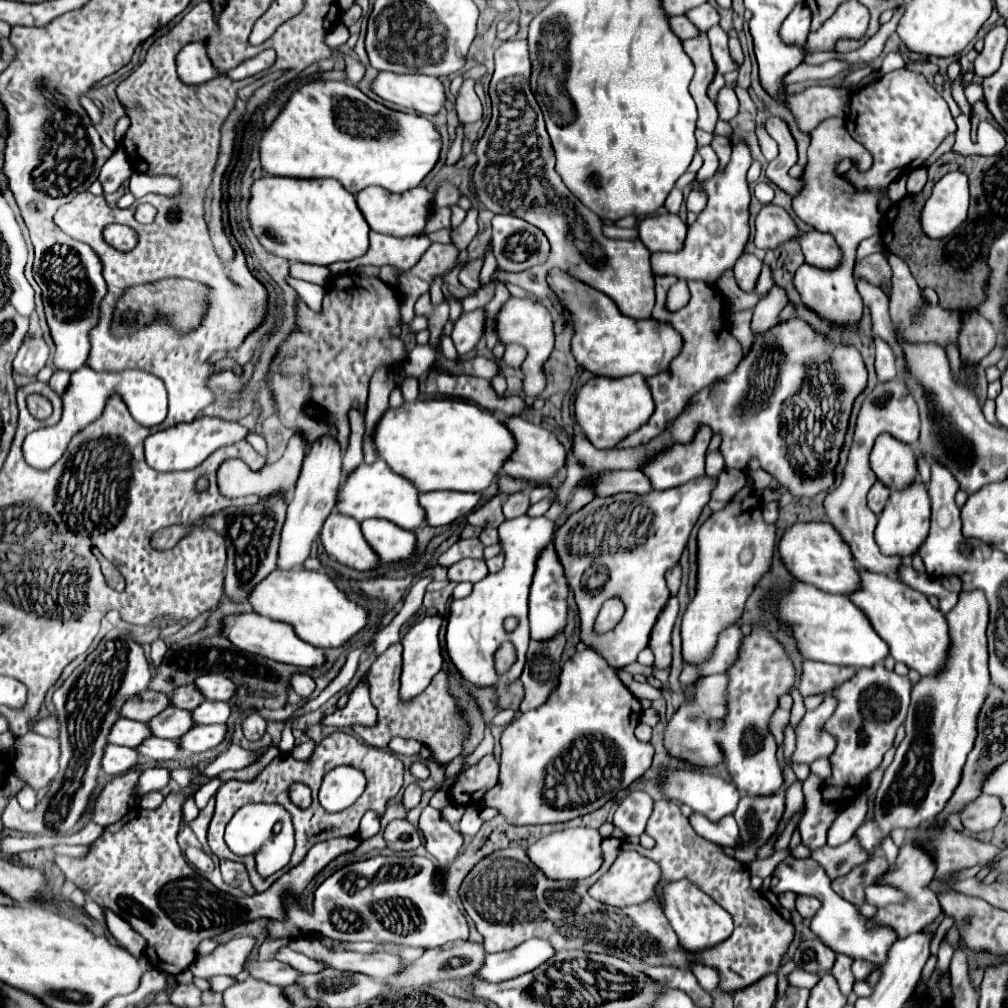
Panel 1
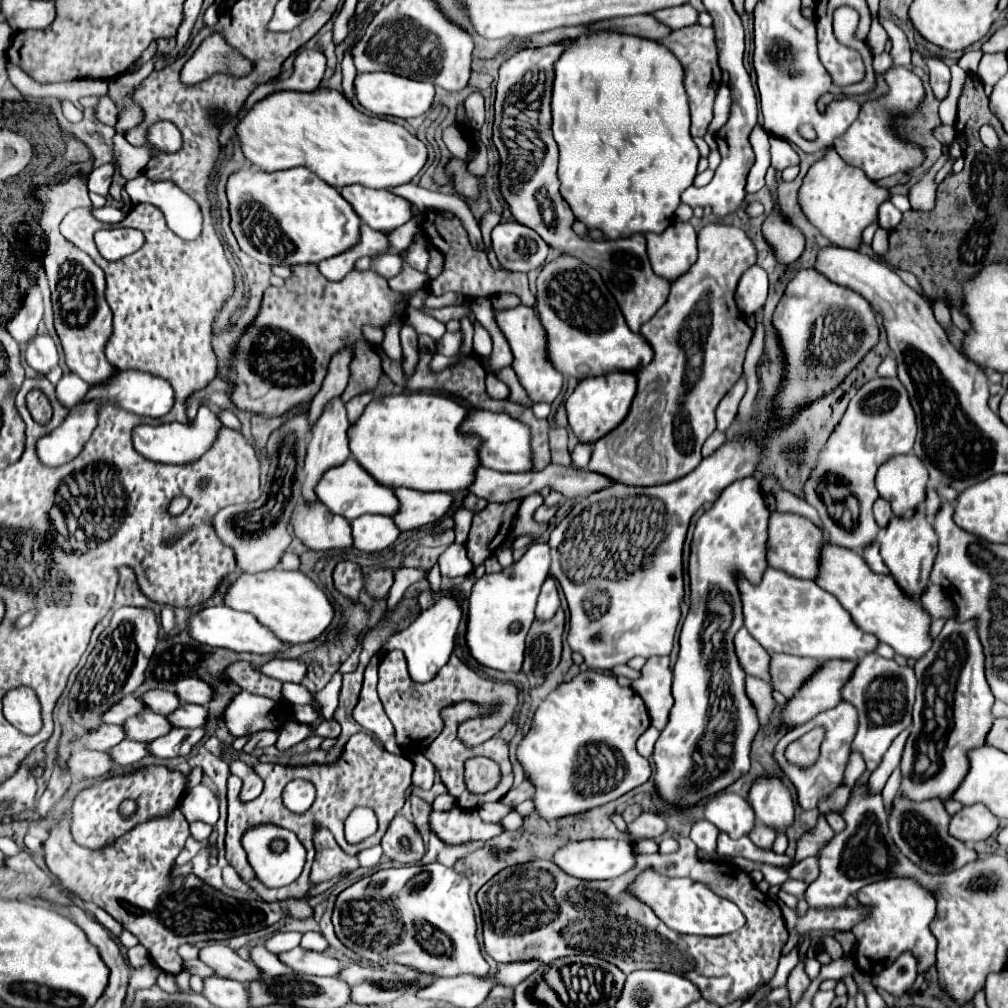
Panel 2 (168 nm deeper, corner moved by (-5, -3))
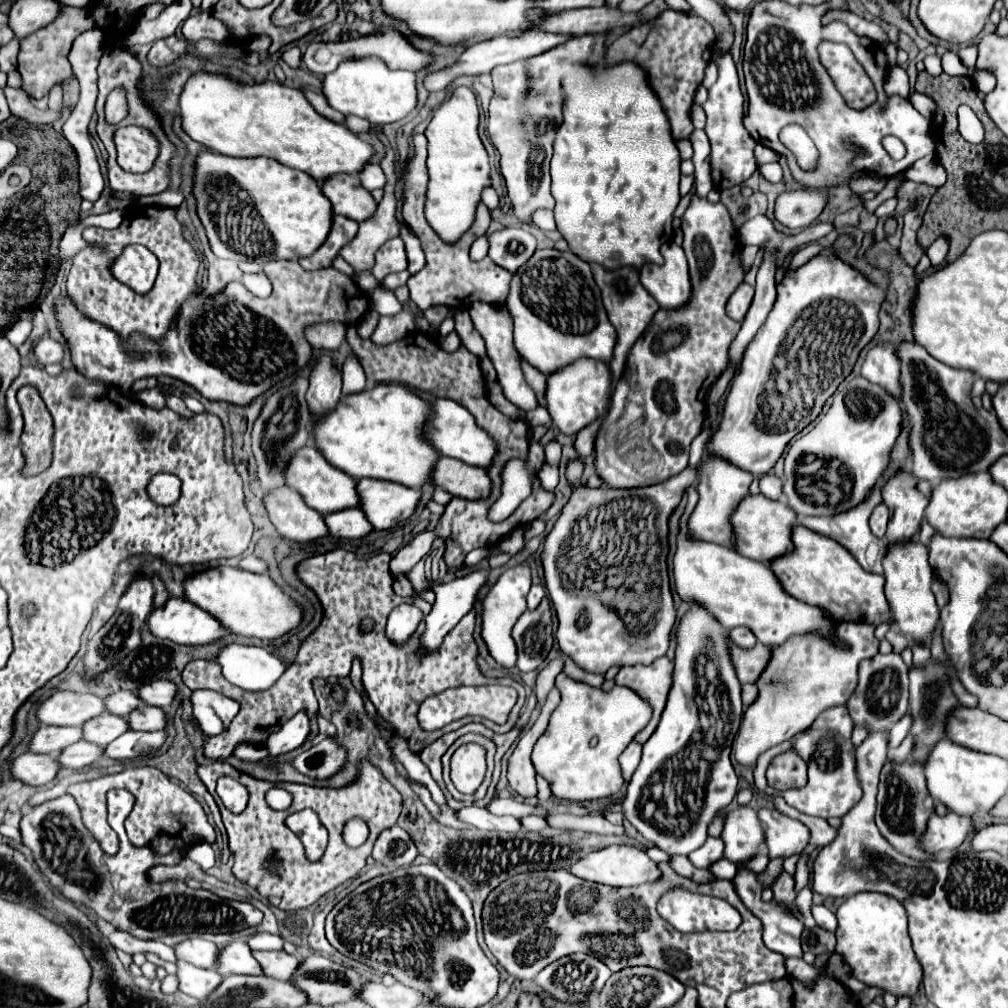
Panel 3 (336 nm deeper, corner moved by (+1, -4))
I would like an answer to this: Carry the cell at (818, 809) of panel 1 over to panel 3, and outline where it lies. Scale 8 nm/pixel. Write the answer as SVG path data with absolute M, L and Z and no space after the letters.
M905 714L905 716L903 716L903 720L899 720L899 722L897 722L897 724L895 724L888 732L888 744L900 745L909 734L911 724L913 724L913 720L911 720L911 714Z

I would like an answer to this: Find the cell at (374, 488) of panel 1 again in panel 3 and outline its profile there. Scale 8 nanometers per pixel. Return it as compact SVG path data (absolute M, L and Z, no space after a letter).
M313 444L303 446L299 452L295 452L285 468L285 484L293 490L297 490L305 504L311 506L313 510L327 514L327 512L339 512L343 508L353 508L359 506L359 498L357 498L357 482L347 476L345 472L333 468L331 464L327 464L327 460L317 452L317 448Z

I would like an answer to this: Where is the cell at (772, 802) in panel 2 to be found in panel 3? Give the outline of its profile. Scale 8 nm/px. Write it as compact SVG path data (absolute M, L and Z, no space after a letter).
M759 810L759 820L765 828L771 860L785 860L801 854L809 844L809 828L799 820L787 818L777 810Z

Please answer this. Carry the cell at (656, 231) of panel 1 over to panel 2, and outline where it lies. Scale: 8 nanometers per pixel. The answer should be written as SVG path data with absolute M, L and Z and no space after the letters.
M675 221L663 233L647 233L645 237L651 267L667 281L683 275L697 259L697 233L685 221Z

